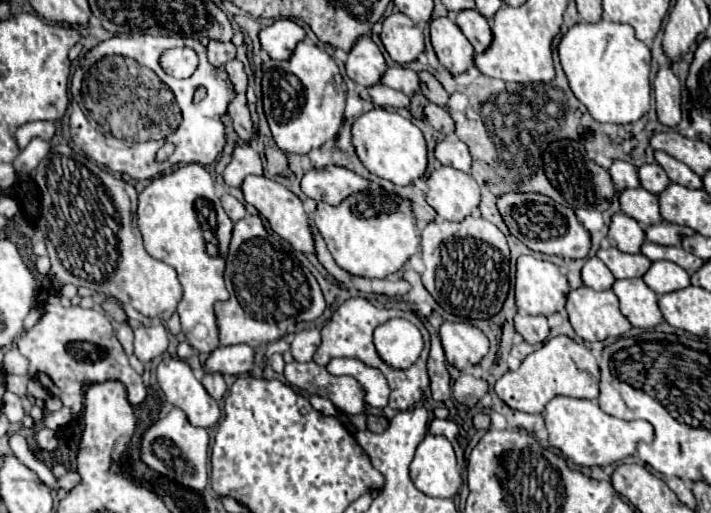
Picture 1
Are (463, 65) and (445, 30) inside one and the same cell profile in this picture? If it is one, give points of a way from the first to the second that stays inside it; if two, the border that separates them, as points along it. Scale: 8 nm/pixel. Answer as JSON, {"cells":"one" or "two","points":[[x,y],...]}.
{"cells":"one","points":[[457,45]]}

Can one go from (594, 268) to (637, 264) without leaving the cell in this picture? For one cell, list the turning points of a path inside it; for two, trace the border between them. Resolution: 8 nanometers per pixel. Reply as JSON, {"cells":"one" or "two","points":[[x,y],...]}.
{"cells":"two","points":[[596,256],[607,265],[616,280]]}

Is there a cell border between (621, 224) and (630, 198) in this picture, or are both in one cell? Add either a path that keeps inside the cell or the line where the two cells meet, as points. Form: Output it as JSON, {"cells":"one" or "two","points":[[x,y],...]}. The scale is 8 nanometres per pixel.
{"cells":"two","points":[[621,212],[625,213],[625,215],[629,215],[629,217],[632,217],[633,219],[635,219],[635,221],[638,221],[642,226],[645,227]]}

